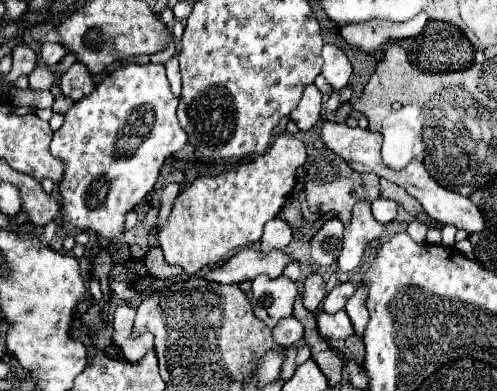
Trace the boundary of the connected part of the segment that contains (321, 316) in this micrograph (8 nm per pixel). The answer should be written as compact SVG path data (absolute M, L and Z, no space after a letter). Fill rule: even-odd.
M339 310L335 314L327 312L317 312L317 330L323 338L337 340L337 338L347 338L353 334L353 326L345 310Z

